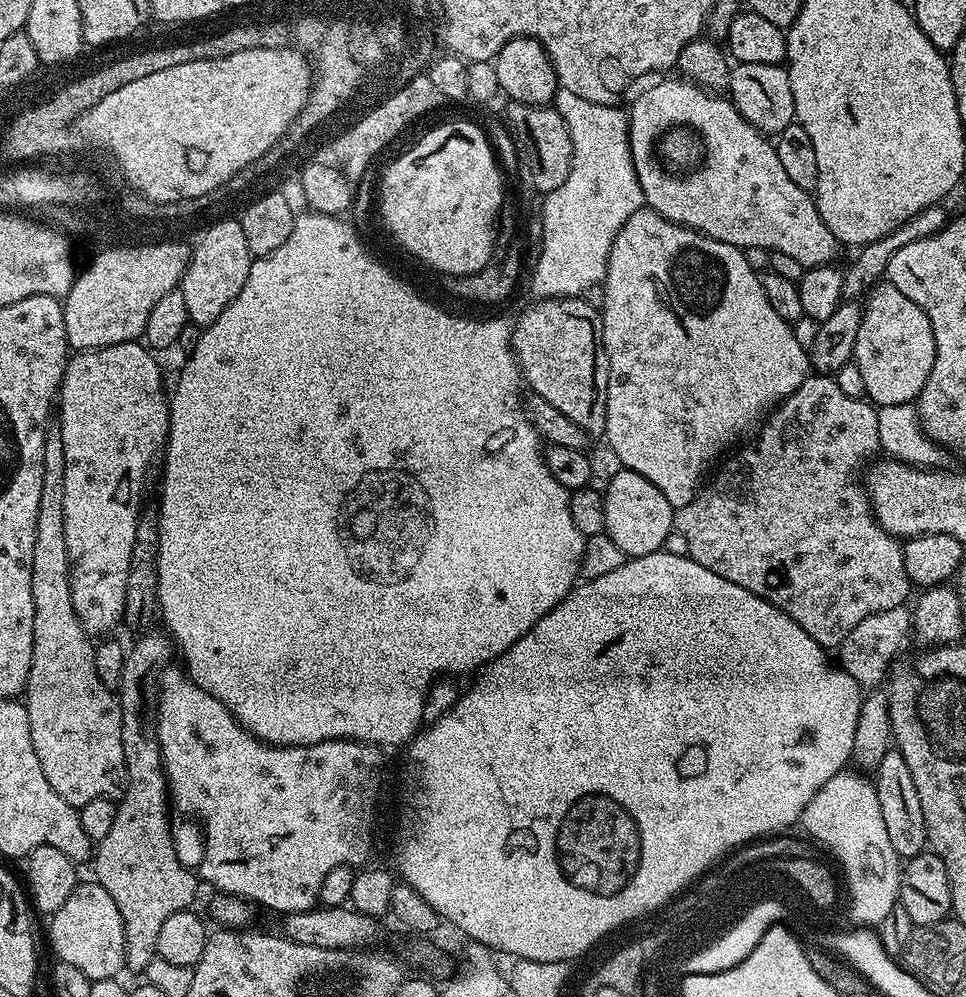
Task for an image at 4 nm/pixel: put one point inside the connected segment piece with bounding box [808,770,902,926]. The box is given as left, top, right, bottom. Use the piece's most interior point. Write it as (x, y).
(847, 816)

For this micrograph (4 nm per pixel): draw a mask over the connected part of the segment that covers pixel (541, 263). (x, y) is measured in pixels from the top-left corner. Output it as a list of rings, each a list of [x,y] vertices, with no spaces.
[[[557,87],[554,107],[572,135],[572,165],[566,182],[543,197],[544,217],[540,224],[544,229],[540,232],[540,257],[532,272],[532,292],[536,298],[583,297],[587,288],[603,281],[614,238],[624,223],[645,207],[644,195],[628,145],[628,117],[623,107],[586,102],[586,98],[578,98],[578,94],[570,94],[562,87]]]

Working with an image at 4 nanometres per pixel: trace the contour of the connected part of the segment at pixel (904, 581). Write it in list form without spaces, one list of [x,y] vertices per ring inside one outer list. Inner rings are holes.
[[[809,374],[802,382],[802,386],[798,386],[794,394],[781,400],[775,411],[763,421],[758,435],[752,442],[752,448],[746,449],[745,452],[740,452],[737,456],[729,455],[723,461],[725,464],[720,469],[715,469],[716,477],[712,481],[709,479],[694,499],[686,502],[686,506],[675,509],[674,531],[687,539],[688,555],[692,560],[698,562],[698,566],[706,566],[706,570],[714,570],[718,578],[726,578],[726,582],[734,582],[734,586],[742,586],[742,590],[750,590],[750,594],[758,594],[758,598],[778,606],[778,610],[794,618],[794,622],[798,622],[798,626],[802,626],[802,630],[806,630],[806,634],[810,634],[810,638],[814,638],[814,642],[821,644],[825,650],[831,649],[831,644],[832,647],[839,646],[846,638],[846,634],[850,634],[850,630],[854,630],[854,626],[862,622],[862,618],[878,614],[882,610],[901,607],[908,596],[908,588],[910,589],[904,549],[901,541],[880,525],[876,513],[872,510],[865,485],[861,481],[860,484],[856,481],[856,467],[863,460],[870,459],[875,452],[881,451],[877,409],[867,399],[850,398],[850,394],[845,394],[831,375]]]

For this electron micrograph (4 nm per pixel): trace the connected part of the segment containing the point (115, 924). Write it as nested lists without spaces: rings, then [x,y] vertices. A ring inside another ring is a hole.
[[[95,882],[77,883],[66,902],[66,906],[51,913],[50,920],[52,920],[52,925],[48,928],[48,940],[52,943],[53,950],[56,951],[55,959],[59,963],[69,964],[82,970],[82,974],[86,974],[86,978],[90,978],[92,981],[110,980],[119,977],[120,971],[125,971],[126,934],[122,926],[122,914],[118,914],[118,905],[114,902],[114,898],[110,898],[110,894],[106,894],[106,890],[101,884]]]

